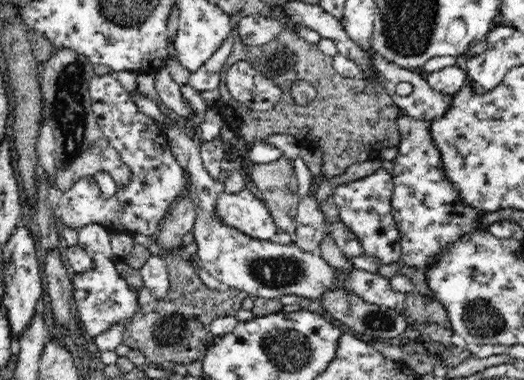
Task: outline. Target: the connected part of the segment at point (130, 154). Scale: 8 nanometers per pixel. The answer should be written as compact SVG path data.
M113 73L93 77L89 83L89 97L102 136L118 153L122 164L130 170L131 177L109 199L103 197L93 176L91 179L87 176L87 181L79 179L68 191L63 192L56 214L63 224L78 230L87 225L101 224L109 232L130 235L139 233L155 237L160 229L161 219L186 194L187 173L174 157L161 126L137 107Z

